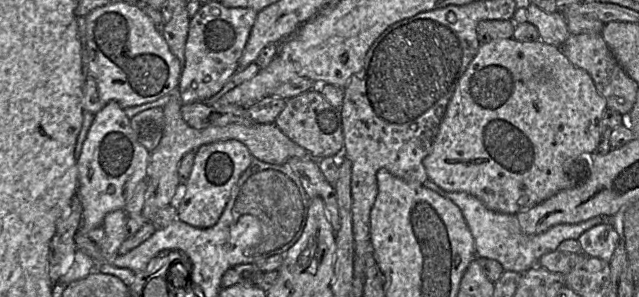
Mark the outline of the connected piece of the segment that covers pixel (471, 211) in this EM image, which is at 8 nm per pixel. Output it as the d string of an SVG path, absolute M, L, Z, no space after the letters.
M426 180L423 186L450 199L460 209L473 236L476 257L496 260L501 264L504 271L522 274L531 267L538 266L537 263L540 257L556 250L562 241L568 239L577 240L582 233L590 228L606 221L613 222L613 220L608 220L608 218L596 216L584 222L558 224L540 234L527 235L521 230L516 215L491 211L476 197L465 192L444 191L431 180Z

